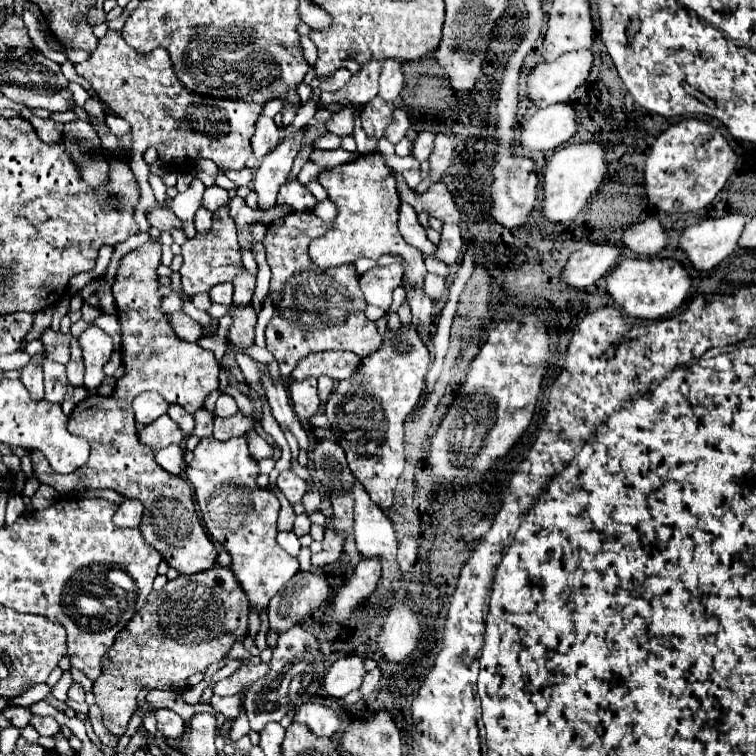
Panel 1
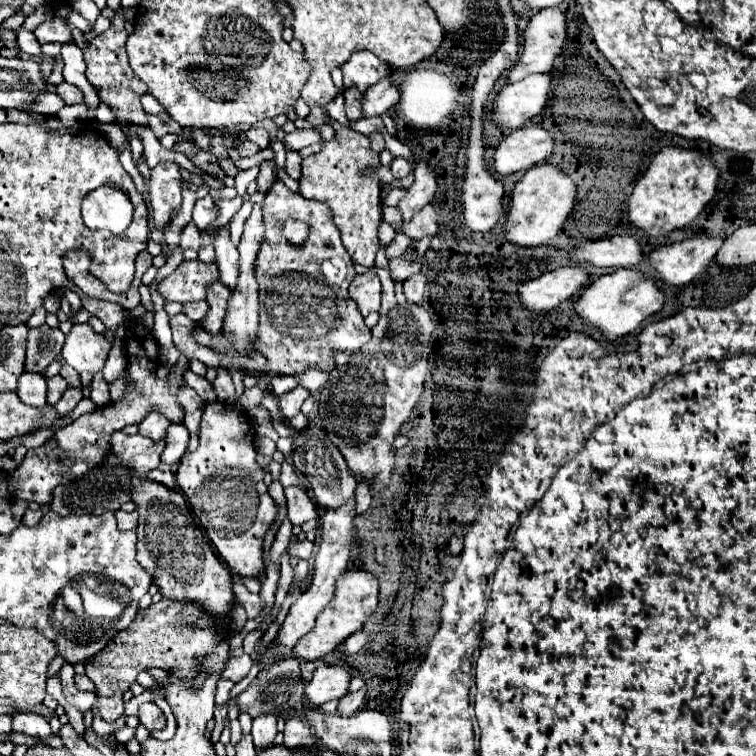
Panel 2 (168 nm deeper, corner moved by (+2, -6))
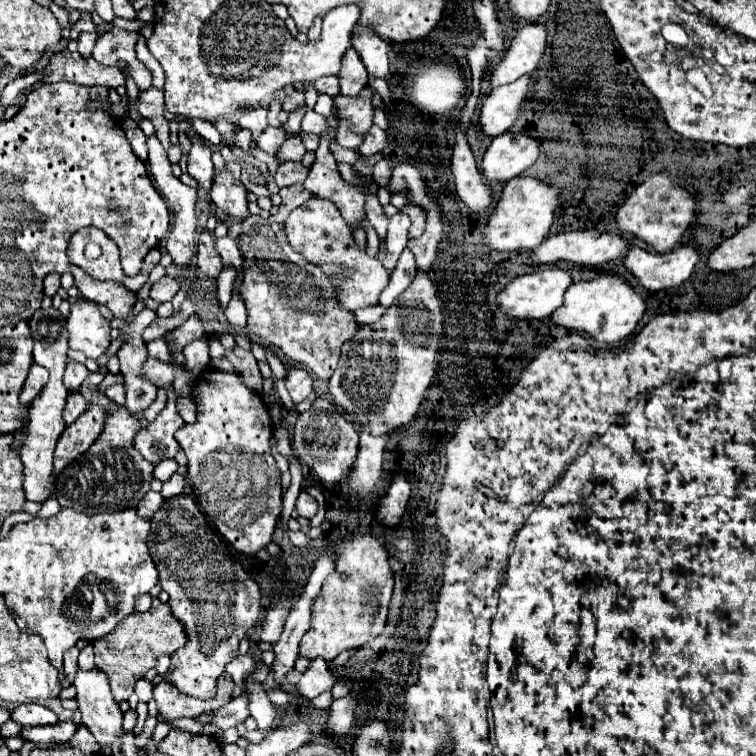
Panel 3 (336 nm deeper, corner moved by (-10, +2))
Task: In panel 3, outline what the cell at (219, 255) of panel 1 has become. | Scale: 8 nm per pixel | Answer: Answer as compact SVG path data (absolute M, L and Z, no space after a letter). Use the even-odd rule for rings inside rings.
M164 276L158 282L152 284L150 290L150 298L158 300L158 302L168 302L172 300L172 296L180 290L180 278L172 278L172 276Z

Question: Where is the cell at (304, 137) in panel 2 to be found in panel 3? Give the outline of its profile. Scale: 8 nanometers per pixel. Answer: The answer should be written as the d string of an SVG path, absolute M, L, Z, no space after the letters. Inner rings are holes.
M298 134L290 136L290 138L280 146L280 150L278 150L278 158L282 158L282 160L292 160L292 162L302 160L304 154L306 154L304 140L302 140Z

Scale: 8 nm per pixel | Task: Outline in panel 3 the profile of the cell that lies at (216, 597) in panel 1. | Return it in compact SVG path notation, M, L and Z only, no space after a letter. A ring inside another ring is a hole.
M154 597L148 612L138 612L110 632L104 638L94 640L94 654L96 654L96 666L108 676L112 686L112 696L116 702L128 700L134 692L136 680L144 678L144 674L152 668L152 662L162 654L172 654L178 648L182 648L188 642L188 634L184 624L174 618L172 612L164 612L164 603L158 597Z

